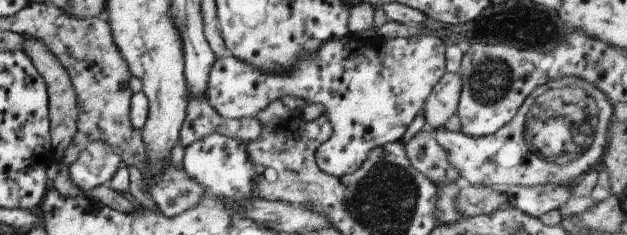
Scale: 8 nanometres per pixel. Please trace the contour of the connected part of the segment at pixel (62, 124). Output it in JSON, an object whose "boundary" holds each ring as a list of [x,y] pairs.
{"boundary":[[[24,38],[22,51],[28,56],[33,63],[34,69],[43,79],[47,91],[47,116],[48,116],[48,135],[50,144],[54,149],[54,161],[56,164],[61,160],[63,152],[69,146],[75,131],[77,130],[77,101],[75,91],[72,91],[71,81],[63,67],[60,67],[55,55],[52,55],[45,49],[44,44],[38,40]]]}

